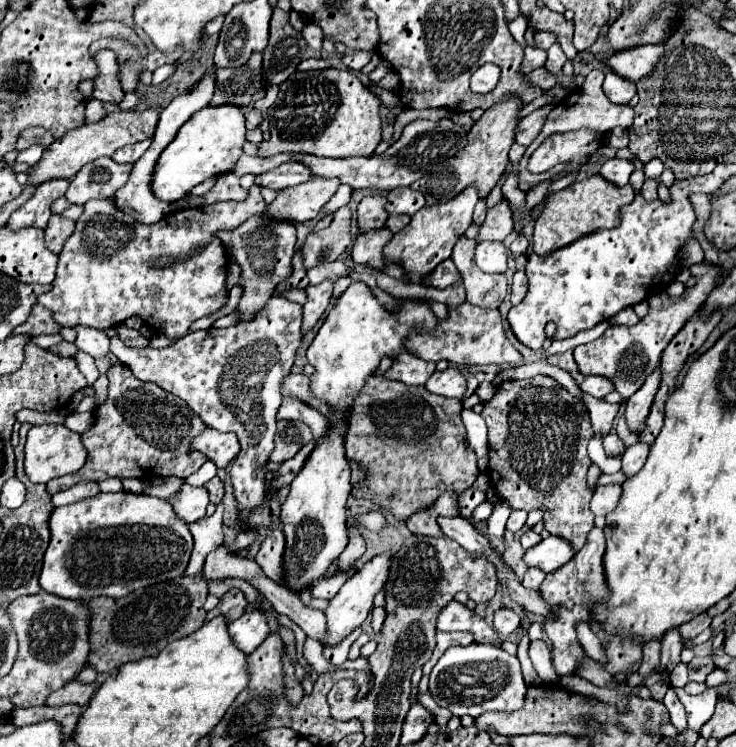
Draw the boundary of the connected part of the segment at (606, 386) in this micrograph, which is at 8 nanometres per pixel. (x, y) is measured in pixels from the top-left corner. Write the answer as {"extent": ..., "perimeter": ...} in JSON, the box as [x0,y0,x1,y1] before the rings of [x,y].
{"extent":[579,375,613,399],"perimeter":[[[595,375],[595,377],[585,377],[585,381],[579,385],[579,389],[581,389],[583,393],[589,393],[589,395],[601,399],[601,397],[605,397],[607,393],[613,391],[613,385],[611,385],[609,379]]]}

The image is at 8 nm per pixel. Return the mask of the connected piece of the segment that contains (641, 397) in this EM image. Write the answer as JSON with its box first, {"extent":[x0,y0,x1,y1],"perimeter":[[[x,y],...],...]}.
{"extent":[625,367,661,433],"perimeter":[[[659,367],[647,377],[647,381],[643,383],[643,387],[631,395],[629,403],[625,405],[625,417],[627,417],[627,423],[629,423],[629,429],[633,433],[637,433],[641,427],[643,427],[643,421],[647,419],[649,415],[649,409],[651,409],[651,403],[655,399],[655,391],[659,389],[659,377],[661,377],[661,371]]]}

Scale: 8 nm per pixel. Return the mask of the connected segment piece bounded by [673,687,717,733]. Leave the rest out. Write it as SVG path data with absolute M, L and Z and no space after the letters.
M673 687L673 691L677 693L679 701L685 705L687 709L687 717L689 717L689 729L691 731L701 731L703 723L713 715L715 711L715 703L717 703L717 691L715 689L707 689L705 693L691 697L687 695L683 689Z

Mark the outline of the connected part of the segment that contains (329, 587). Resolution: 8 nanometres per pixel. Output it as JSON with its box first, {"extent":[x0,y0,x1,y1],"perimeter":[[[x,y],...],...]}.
{"extent":[311,571,355,599],"perimeter":[[[351,571],[351,573],[335,573],[333,577],[327,577],[327,579],[323,579],[323,581],[319,581],[317,583],[317,587],[311,591],[313,593],[313,597],[317,597],[317,599],[331,599],[331,597],[335,597],[337,595],[337,591],[341,589],[341,585],[345,583],[345,579],[347,577],[351,577],[355,571]]]}

